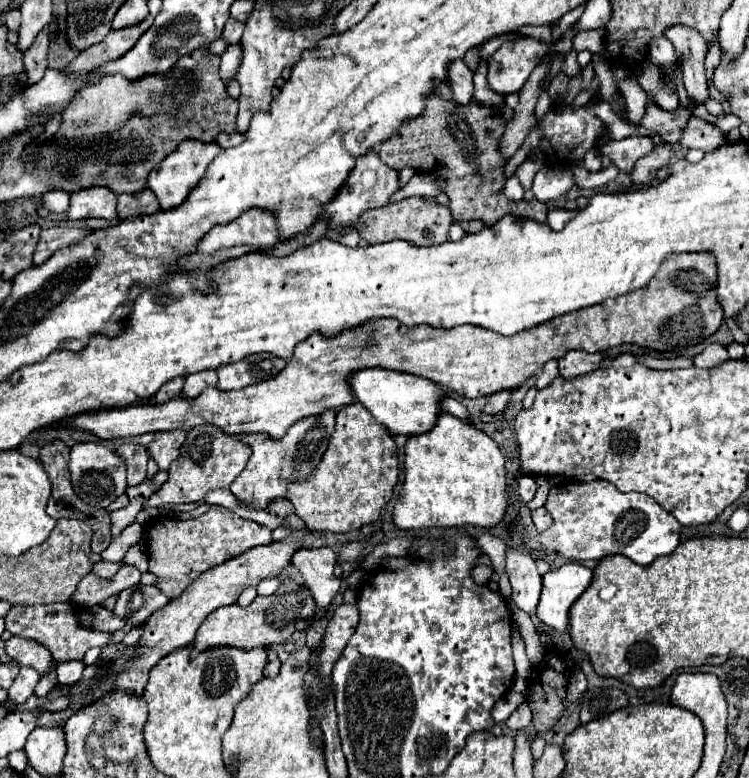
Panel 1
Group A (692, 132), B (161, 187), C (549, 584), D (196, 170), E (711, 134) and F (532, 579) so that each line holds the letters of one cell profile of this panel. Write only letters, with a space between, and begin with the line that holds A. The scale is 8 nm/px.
A E
B D
C
F

